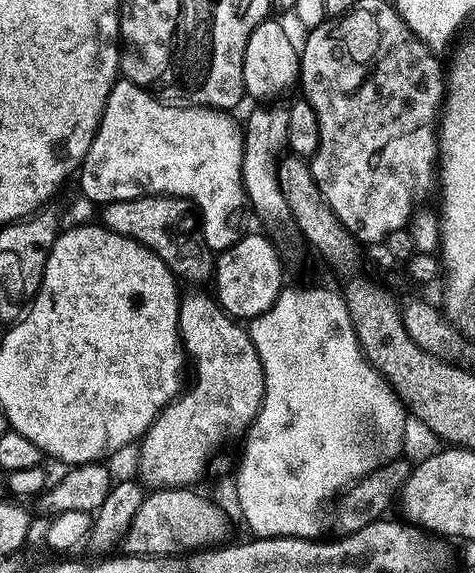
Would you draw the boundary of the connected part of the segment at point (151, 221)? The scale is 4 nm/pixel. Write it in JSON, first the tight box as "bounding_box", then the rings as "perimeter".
{"bounding_box":[101,194,214,282],"perimeter":[[[148,194],[144,198],[137,198],[134,202],[110,202],[101,210],[101,223],[108,230],[118,232],[127,238],[140,242],[148,250],[153,250],[165,264],[172,269],[172,273],[184,278],[188,282],[204,282],[213,277],[214,254],[207,246],[197,245],[196,258],[192,254],[184,254],[178,239],[172,235],[172,222],[176,222],[184,214],[185,203],[175,196],[157,196]]]}

